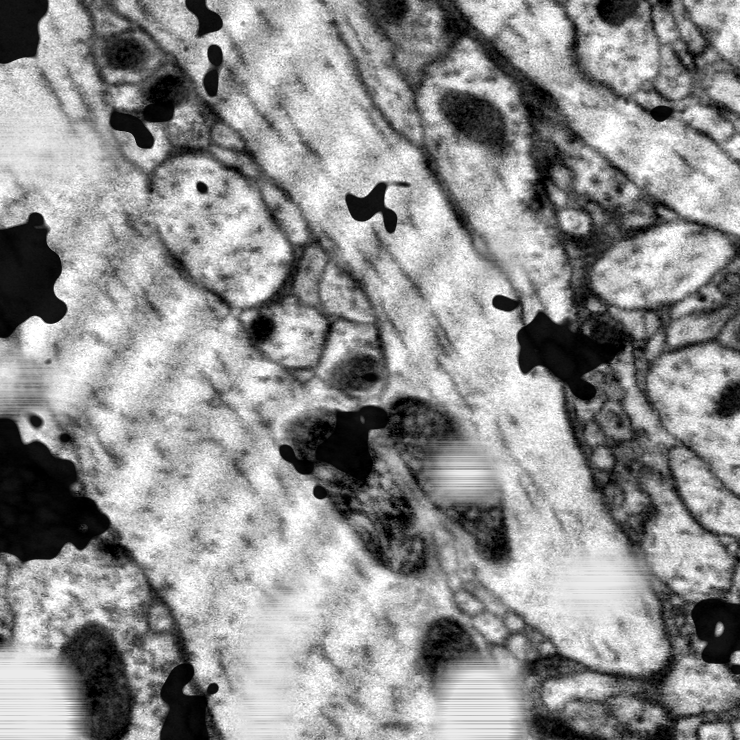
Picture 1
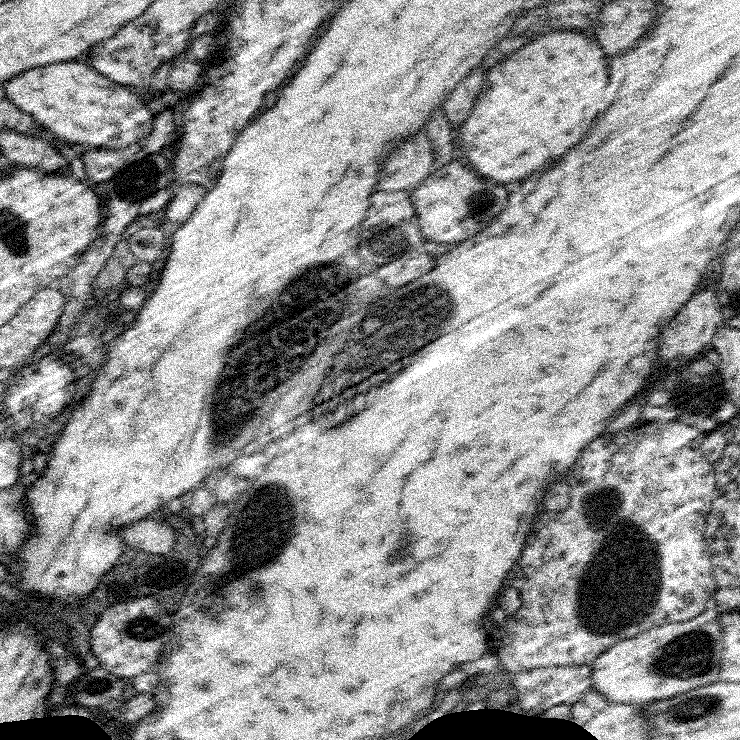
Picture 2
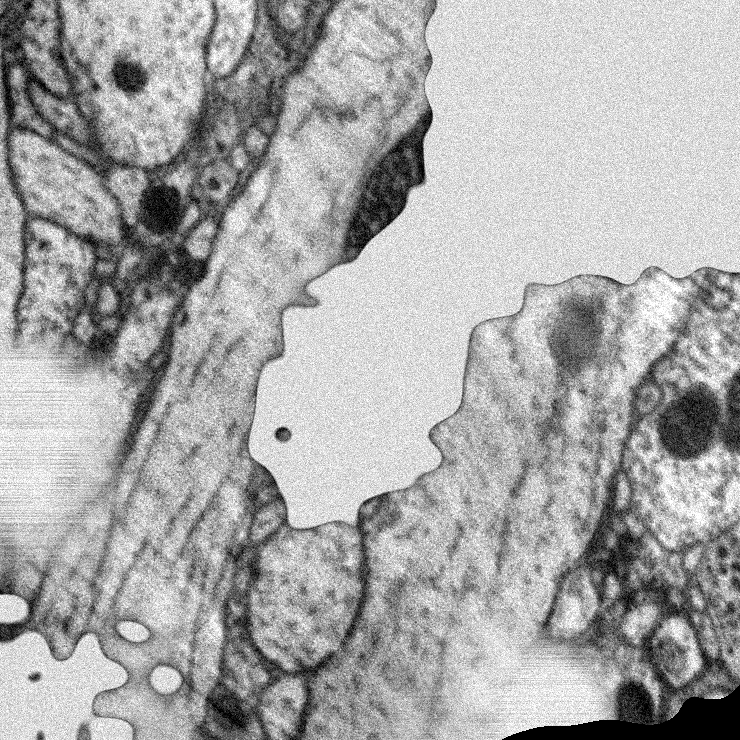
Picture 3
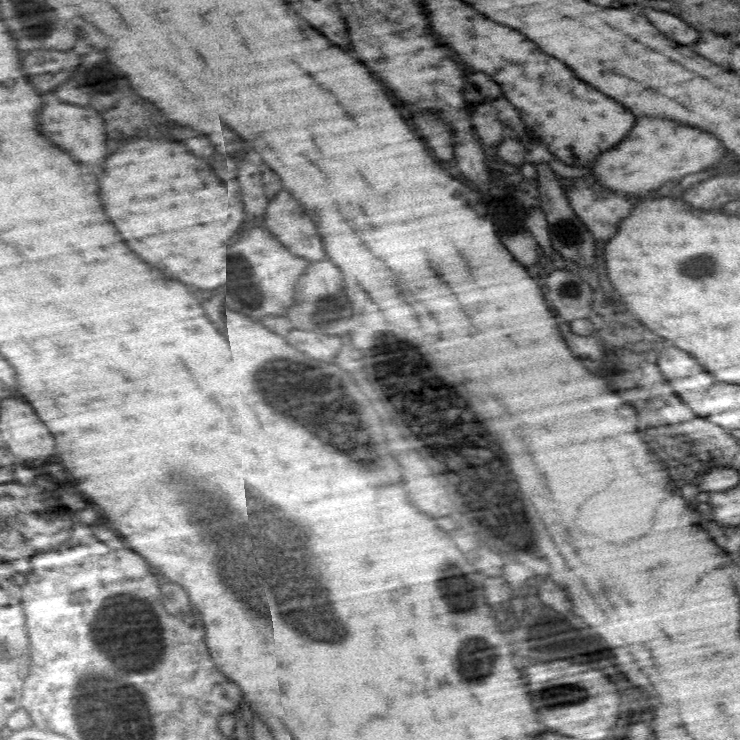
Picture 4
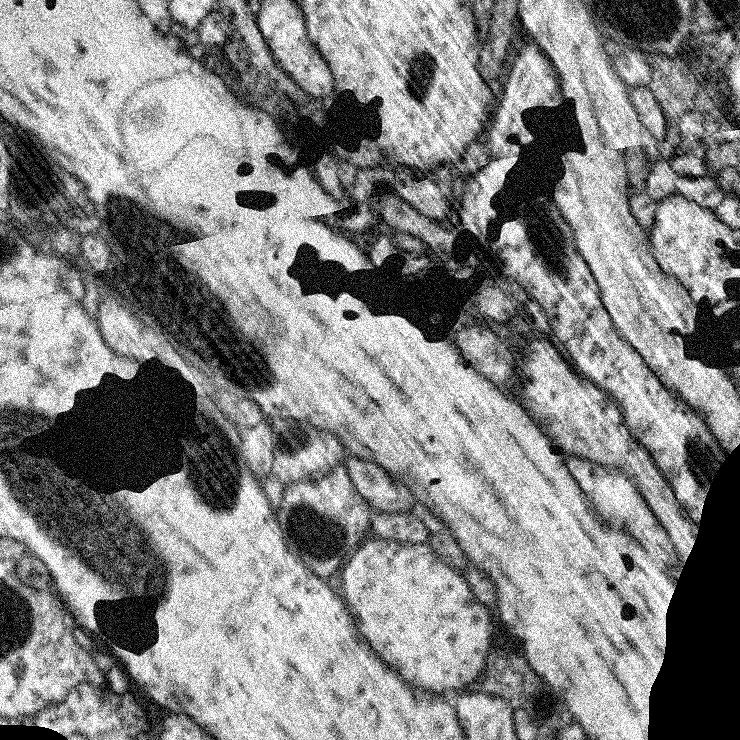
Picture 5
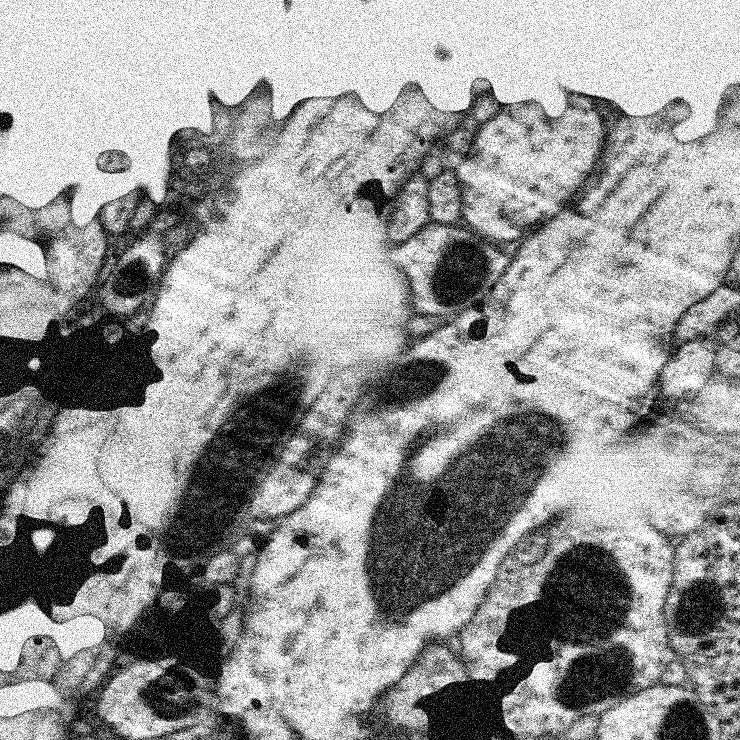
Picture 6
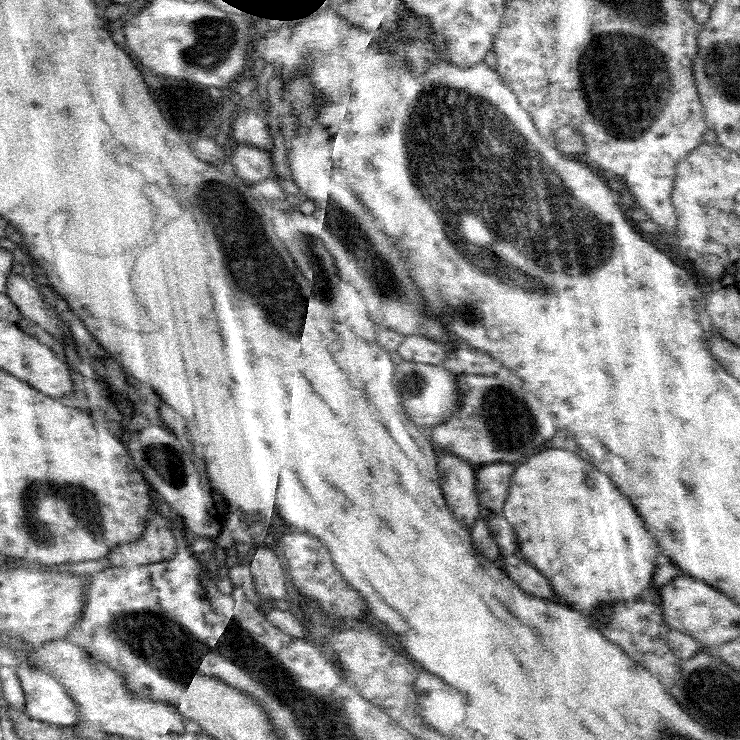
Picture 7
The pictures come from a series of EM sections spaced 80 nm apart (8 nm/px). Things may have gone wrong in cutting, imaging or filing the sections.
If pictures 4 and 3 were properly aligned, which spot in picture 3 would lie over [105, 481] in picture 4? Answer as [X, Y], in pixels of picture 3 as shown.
[575, 516]

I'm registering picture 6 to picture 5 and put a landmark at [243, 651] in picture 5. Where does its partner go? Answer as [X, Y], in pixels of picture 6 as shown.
[586, 330]

